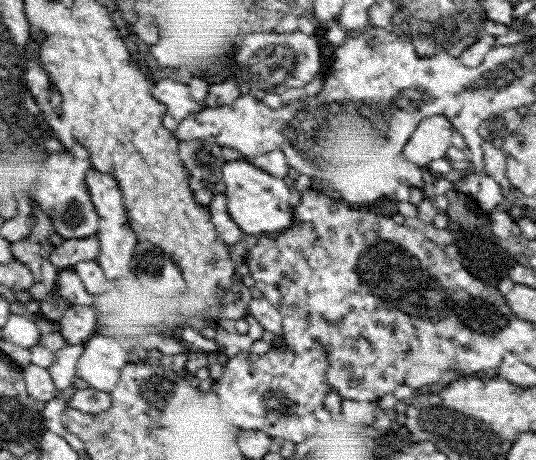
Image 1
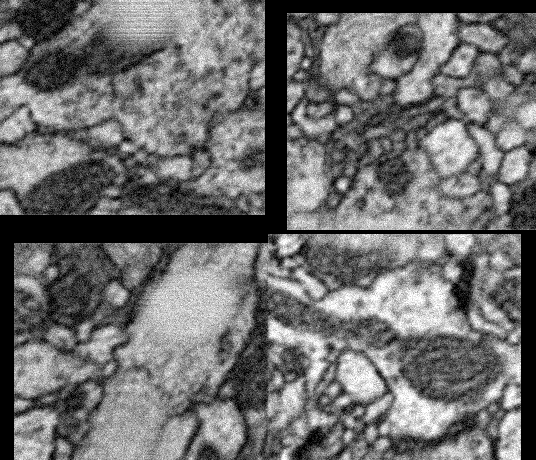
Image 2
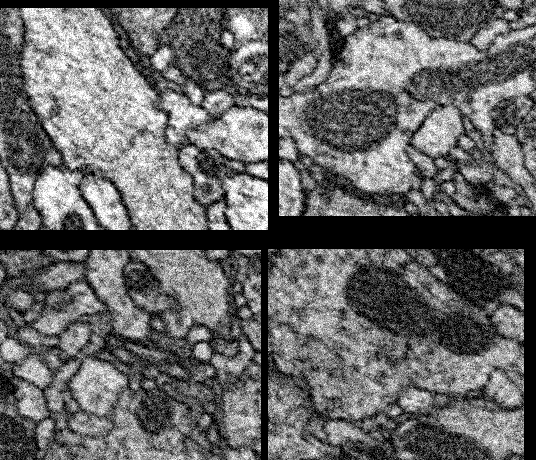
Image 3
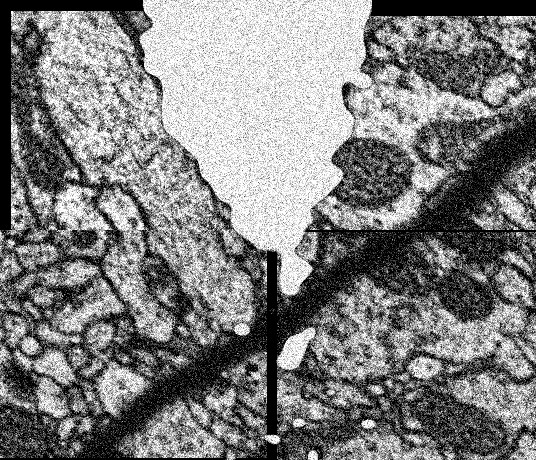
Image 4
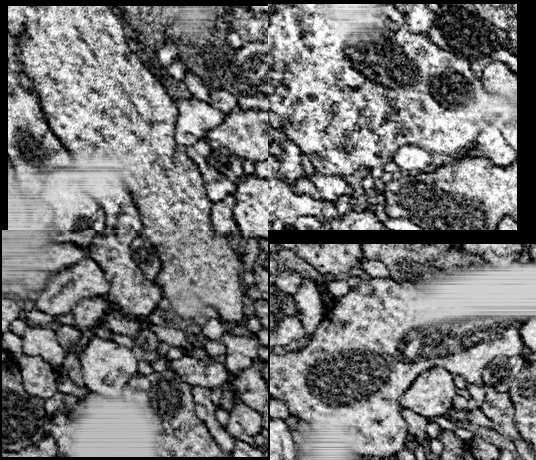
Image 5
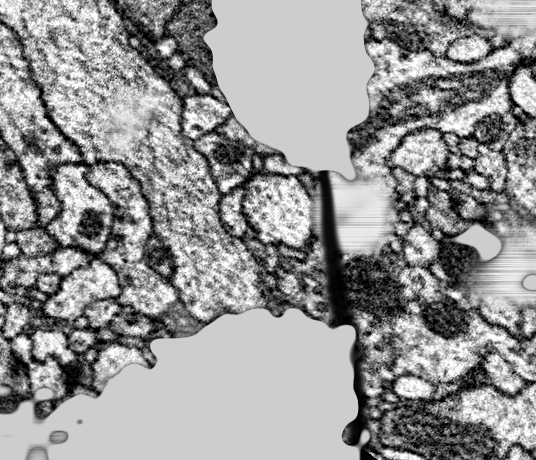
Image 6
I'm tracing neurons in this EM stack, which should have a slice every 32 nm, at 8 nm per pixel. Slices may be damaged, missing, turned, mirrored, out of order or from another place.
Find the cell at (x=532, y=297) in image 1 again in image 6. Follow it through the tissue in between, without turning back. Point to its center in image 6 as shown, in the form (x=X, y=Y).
(x=495, y=306)

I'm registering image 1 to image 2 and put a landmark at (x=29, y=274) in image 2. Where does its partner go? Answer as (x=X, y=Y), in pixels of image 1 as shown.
(x=251, y=31)

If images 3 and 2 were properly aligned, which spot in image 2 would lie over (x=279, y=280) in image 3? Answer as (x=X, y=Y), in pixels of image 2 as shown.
(x=240, y=17)

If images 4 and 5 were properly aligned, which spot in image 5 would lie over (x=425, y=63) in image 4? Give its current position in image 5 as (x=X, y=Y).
(x=413, y=273)

